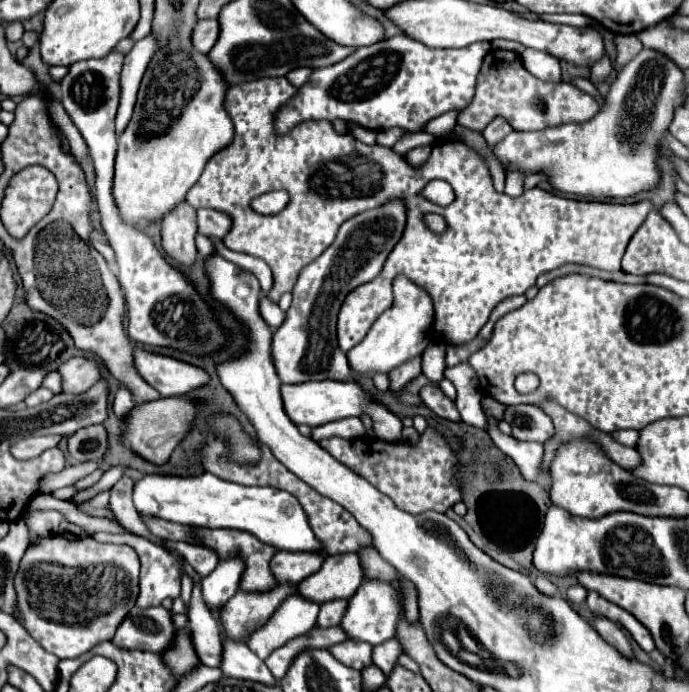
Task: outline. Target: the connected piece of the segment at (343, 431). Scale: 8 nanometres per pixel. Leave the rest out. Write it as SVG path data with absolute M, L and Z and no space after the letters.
M351 416L351 418L343 418L343 420L335 420L323 426L317 426L311 434L311 438L315 440L325 440L325 438L333 438L333 436L341 436L345 440L355 440L361 438L365 434L365 428L361 424L359 418Z

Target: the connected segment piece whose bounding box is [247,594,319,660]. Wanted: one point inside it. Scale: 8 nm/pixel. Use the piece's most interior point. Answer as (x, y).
(295, 617)

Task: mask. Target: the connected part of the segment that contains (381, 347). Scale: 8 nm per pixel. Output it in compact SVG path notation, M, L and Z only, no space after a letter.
M405 276L397 278L393 282L393 306L385 310L383 316L377 318L377 322L371 326L369 334L359 342L355 348L347 352L347 360L351 370L357 374L389 374L399 364L421 356L421 352L431 342L431 318L433 318L433 306L427 292L423 292L419 286L415 286Z

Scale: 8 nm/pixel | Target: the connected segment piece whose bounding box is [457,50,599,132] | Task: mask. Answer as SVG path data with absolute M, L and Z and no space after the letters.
M491 50L483 60L477 77L475 98L467 110L461 110L457 116L457 124L482 132L487 125L501 116L505 118L513 130L543 130L555 124L567 122L587 122L599 112L599 104L593 96L579 90L571 82L547 84L539 78L531 76L523 66L521 58L511 50Z

